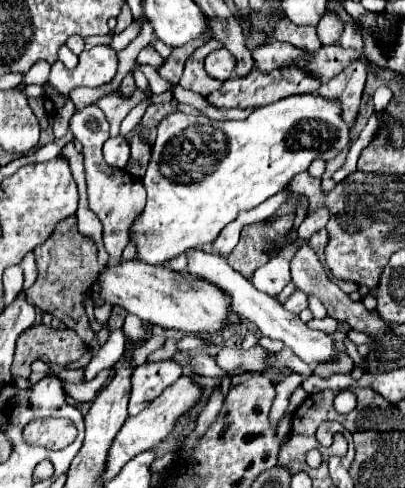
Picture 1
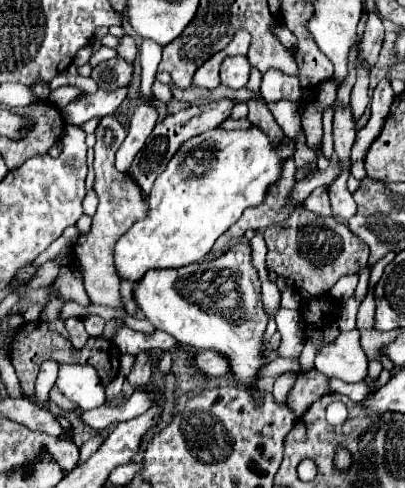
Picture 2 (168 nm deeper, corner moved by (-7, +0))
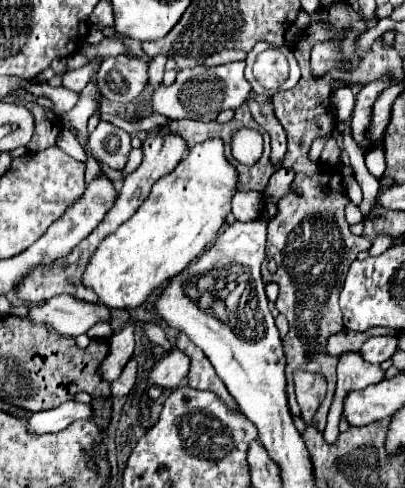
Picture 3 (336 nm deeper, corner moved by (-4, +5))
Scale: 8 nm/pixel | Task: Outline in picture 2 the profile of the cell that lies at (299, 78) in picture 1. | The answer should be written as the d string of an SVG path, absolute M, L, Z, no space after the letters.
M219 99L219 101L213 101L213 103L205 103L205 105L193 105L193 107L187 107L175 115L169 115L161 121L157 121L155 129L151 131L151 135L147 137L143 149L135 155L133 159L133 165L129 169L129 173L135 177L135 181L139 181L139 187L143 189L145 195L149 195L151 187L153 187L153 181L155 177L165 169L167 161L175 155L175 149L179 149L179 145L183 145L183 141L207 131L207 129L213 129L213 127L219 127L231 113L235 101L233 99Z

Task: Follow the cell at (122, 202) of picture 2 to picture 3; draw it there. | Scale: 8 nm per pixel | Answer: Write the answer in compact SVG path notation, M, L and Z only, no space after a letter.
M100 122L90 134L88 148L96 158L106 162L114 170L122 170L130 156L130 134L110 122Z

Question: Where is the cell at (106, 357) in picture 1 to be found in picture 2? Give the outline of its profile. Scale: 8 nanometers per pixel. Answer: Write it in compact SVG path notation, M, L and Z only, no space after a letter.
M79 363L61 365L55 387L81 411L89 411L105 403L105 387L95 367L89 365Z

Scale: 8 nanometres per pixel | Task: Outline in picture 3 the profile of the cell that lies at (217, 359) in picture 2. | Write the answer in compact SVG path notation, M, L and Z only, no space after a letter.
M174 348L164 358L160 358L148 372L148 388L160 386L164 390L172 390L180 384L182 378L186 378L188 368L190 368L188 356Z

